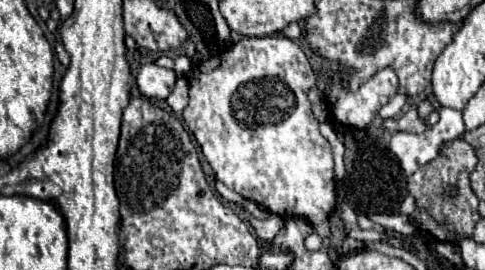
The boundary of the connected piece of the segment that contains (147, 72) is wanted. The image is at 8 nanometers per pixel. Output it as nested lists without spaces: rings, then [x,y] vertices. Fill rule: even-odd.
[[[143,63],[137,73],[137,85],[147,99],[167,99],[175,85],[175,73],[155,63]]]

